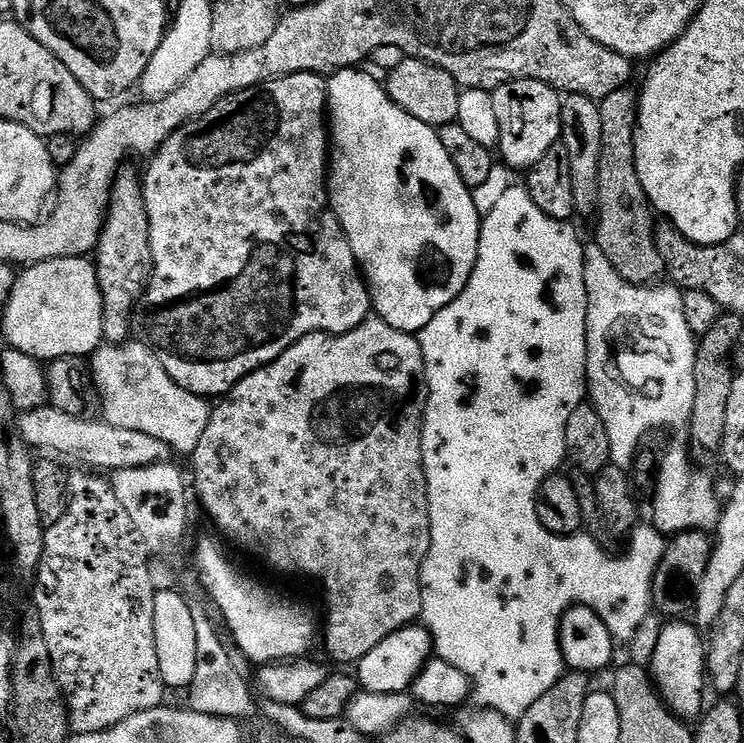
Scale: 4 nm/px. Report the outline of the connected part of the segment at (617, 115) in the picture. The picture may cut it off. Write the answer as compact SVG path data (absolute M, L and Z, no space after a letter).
M631 87L623 88L622 90L614 90L614 94L610 94L606 97L605 100L599 101L600 105L600 113L602 114L602 158L600 159L600 189L598 190L598 202L596 203L596 211L594 213L594 221L596 220L596 236L594 236L594 242L596 245L600 247L602 250L602 254L606 254L606 258L610 258L610 262L614 266L614 270L617 272L619 276L626 282L630 282L631 284L638 284L641 286L648 286L651 285L653 282L651 280L656 280L659 278L659 276L663 277L665 275L664 271L664 263L662 262L662 256L658 254L658 250L656 249L656 230L657 225L655 223L652 224L652 216L654 217L653 209L650 207L648 199L646 198L646 194L642 190L642 182L638 178L638 166L636 165L636 110L638 107L638 96L635 91L633 91Z

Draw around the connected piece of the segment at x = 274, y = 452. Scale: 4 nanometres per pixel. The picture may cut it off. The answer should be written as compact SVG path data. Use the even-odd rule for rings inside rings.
M375 314L369 315L368 319L361 322L357 328L341 336L332 336L328 332L311 332L311 334L302 337L298 342L294 342L294 346L290 346L285 350L277 360L270 362L264 368L259 368L257 372L252 372L246 378L242 378L242 382L238 382L233 386L228 391L228 395L223 397L217 404L220 405L217 408L215 405L211 409L206 430L202 430L202 438L198 438L198 446L190 454L190 460L192 460L192 478L190 474L190 480L192 484L193 482L196 483L196 496L200 499L205 514L212 519L213 526L217 528L215 531L229 545L231 545L230 543L237 544L242 551L257 556L262 563L269 564L274 571L281 572L284 576L305 576L308 580L317 580L320 583L320 588L324 591L324 608L328 611L328 621L325 624L323 621L322 624L322 648L324 644L329 658L336 663L336 666L348 666L344 664L355 666L359 664L362 658L366 658L366 654L370 654L370 650L374 650L374 646L378 646L378 642L382 642L382 638L390 638L390 634L394 634L398 629L406 628L409 624L419 621L421 619L420 607L422 606L420 571L424 565L426 554L430 550L430 502L428 501L428 487L426 486L424 459L422 458L422 430L424 429L424 407L428 405L428 389L424 383L424 355L422 354L419 339L411 332L403 332L394 326L390 326Z

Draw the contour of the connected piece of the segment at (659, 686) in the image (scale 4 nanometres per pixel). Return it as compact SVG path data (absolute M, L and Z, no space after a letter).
M689 622L665 623L662 634L658 637L658 646L650 665L650 675L661 700L679 720L685 722L699 721L705 711L704 688L706 692L706 673L704 658L706 640L701 629Z

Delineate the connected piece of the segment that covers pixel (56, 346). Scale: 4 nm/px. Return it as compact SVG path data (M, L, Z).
M71 256L30 264L17 275L10 298L2 309L3 343L41 362L51 362L63 356L88 358L105 343L103 313L96 265L91 259Z

